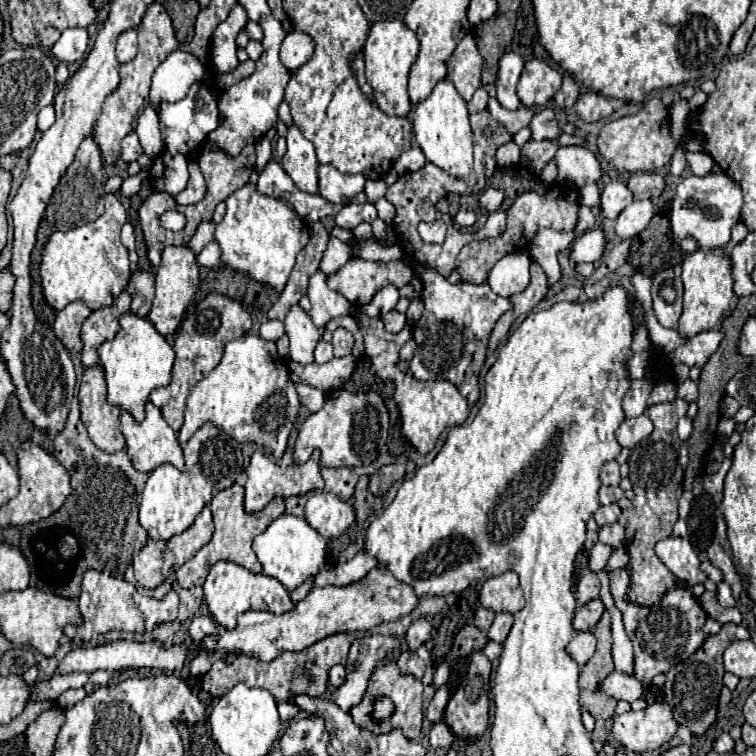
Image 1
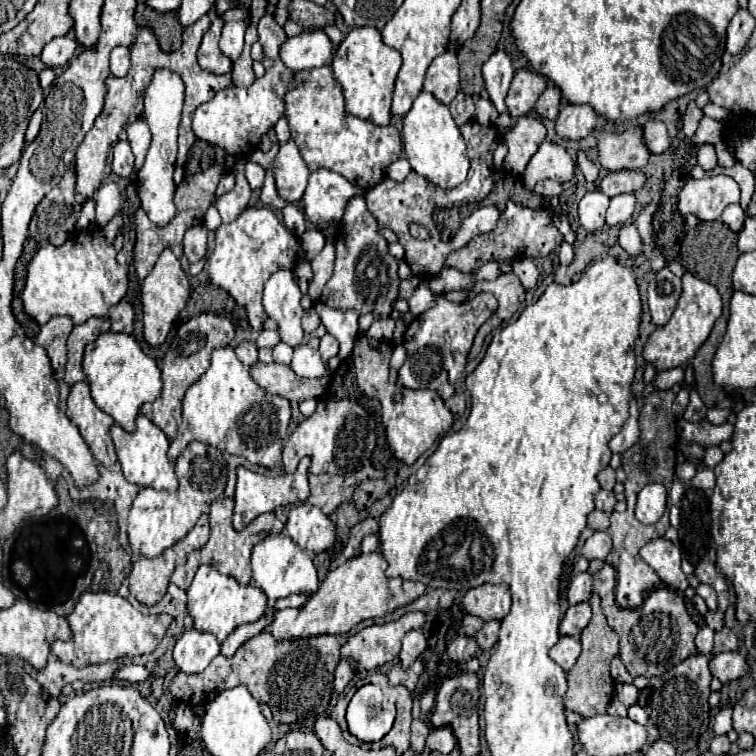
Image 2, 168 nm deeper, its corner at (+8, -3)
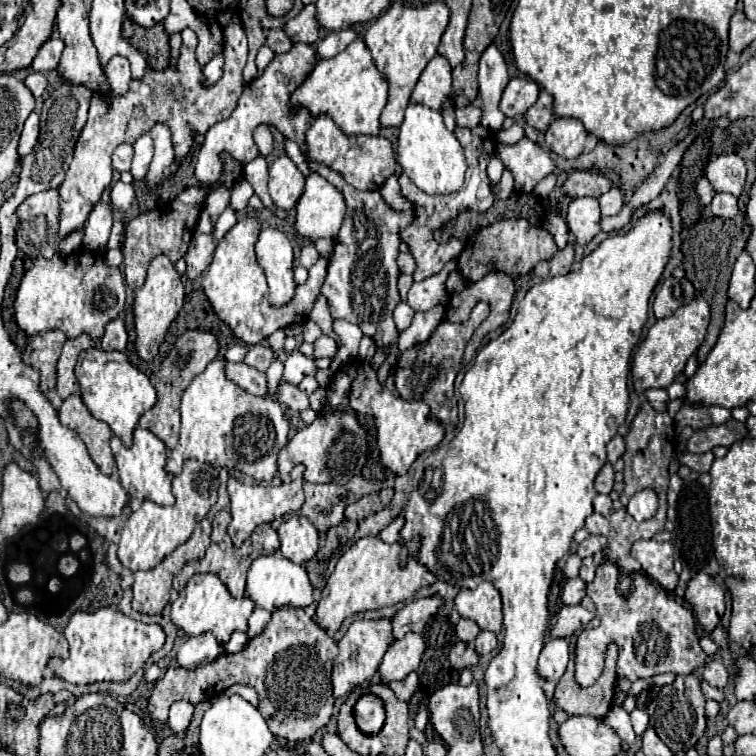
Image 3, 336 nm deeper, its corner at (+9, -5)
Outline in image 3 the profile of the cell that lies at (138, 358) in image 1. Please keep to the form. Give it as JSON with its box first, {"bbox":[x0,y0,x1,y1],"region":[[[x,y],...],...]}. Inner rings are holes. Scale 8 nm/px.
{"bbox":[76,348,156,446],"region":[[[88,348],[80,352],[76,362],[76,378],[80,382],[80,396],[88,406],[90,414],[106,422],[112,428],[112,432],[118,438],[122,438],[124,446],[130,446],[132,432],[140,416],[156,404],[156,390],[150,378],[136,366],[132,366],[124,352],[106,352],[102,348]]]}

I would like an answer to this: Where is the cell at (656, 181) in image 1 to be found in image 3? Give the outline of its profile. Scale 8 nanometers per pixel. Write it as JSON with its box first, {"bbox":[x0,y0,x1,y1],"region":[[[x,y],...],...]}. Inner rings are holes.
{"bbox":[562,170,614,198],"region":[[[576,170],[568,176],[562,190],[572,198],[582,198],[582,196],[600,198],[600,194],[606,194],[612,186],[614,186],[614,182],[610,178],[604,178],[604,174]]]}

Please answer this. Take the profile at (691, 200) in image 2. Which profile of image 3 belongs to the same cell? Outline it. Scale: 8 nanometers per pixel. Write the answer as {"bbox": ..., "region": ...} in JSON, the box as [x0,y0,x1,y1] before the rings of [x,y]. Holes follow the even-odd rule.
{"bbox":[708,154,746,196],"region":[[[722,154],[708,164],[708,180],[716,194],[728,192],[732,196],[740,196],[744,192],[746,182],[746,166],[738,154]]]}

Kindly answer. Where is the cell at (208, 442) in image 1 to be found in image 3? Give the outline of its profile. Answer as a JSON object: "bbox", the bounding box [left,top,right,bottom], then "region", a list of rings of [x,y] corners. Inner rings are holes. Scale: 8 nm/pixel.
{"bbox":[118,460,220,570],"region":[[[186,460],[182,472],[172,480],[172,492],[176,498],[174,506],[158,506],[150,500],[144,500],[138,510],[134,510],[124,526],[120,546],[118,546],[118,560],[130,570],[150,570],[166,554],[170,554],[176,546],[184,544],[196,524],[208,514],[208,510],[218,500],[218,486],[220,480],[214,474],[214,466],[206,462]]]}

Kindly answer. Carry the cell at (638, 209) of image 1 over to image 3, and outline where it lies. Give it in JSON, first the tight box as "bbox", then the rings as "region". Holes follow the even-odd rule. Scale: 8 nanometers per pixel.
{"bbox":[598,186,624,216],"region":[[[612,186],[610,192],[606,192],[598,198],[598,202],[600,202],[600,208],[602,208],[602,216],[616,216],[622,210],[624,196],[622,196],[620,188]]]}

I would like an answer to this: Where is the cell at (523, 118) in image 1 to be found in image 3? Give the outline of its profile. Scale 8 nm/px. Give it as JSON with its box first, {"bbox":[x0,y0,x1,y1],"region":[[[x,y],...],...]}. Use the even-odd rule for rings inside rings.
{"bbox":[456,104,482,128],"region":[[[468,104],[468,106],[456,110],[456,124],[458,126],[476,128],[476,126],[480,126],[480,118],[482,118],[482,110],[476,104]]]}

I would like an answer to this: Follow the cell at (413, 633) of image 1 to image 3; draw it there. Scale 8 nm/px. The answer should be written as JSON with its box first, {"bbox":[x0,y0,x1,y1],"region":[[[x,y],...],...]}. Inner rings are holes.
{"bbox":[378,632,426,684],"region":[[[408,632],[402,640],[396,640],[386,650],[382,664],[378,668],[382,682],[388,684],[392,680],[404,680],[412,670],[418,668],[424,648],[426,648],[424,638],[414,632]]]}

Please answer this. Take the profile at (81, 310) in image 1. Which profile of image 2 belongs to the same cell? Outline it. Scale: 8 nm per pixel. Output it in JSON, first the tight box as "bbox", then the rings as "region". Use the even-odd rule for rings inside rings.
{"bbox":[35,316,73,376],"region":[[[55,316],[47,324],[41,326],[41,330],[35,338],[35,342],[45,348],[51,368],[57,376],[63,374],[65,364],[67,364],[65,342],[67,342],[67,336],[71,330],[73,330],[73,322],[67,316]]]}

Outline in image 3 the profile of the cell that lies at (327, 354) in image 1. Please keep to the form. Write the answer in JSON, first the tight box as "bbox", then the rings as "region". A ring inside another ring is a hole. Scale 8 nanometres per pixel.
{"bbox":[284,348,316,384],"region":[[[298,348],[292,350],[284,362],[284,380],[292,384],[300,384],[306,376],[316,376],[316,364],[314,358],[302,354]]]}

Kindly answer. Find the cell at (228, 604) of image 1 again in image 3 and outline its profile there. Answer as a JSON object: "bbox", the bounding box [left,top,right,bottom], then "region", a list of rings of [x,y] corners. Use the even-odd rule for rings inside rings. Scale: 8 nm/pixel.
{"bbox":[172,574,254,644],"region":[[[194,574],[186,588],[180,592],[178,600],[172,602],[172,622],[184,630],[188,636],[212,632],[220,644],[226,644],[230,640],[230,634],[240,630],[248,630],[248,618],[254,612],[254,602],[244,596],[244,598],[234,598],[228,594],[228,588],[220,582],[216,574]]]}

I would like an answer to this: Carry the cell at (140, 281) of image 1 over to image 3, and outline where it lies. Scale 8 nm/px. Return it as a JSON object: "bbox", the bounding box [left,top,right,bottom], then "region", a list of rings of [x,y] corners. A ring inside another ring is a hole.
{"bbox":[100,318,128,350],"region":[[[114,318],[112,322],[108,322],[106,332],[100,340],[100,348],[104,350],[124,350],[128,342],[128,334],[124,328],[124,320],[122,318]]]}

